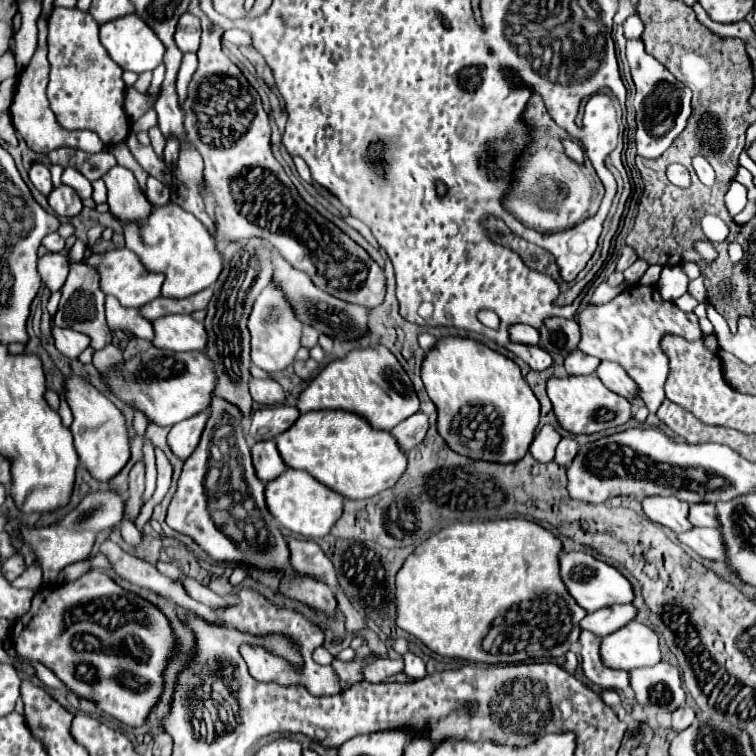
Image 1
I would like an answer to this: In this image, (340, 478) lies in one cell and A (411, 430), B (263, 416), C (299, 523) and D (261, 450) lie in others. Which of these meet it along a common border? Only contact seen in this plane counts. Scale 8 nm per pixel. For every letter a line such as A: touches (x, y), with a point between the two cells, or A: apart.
A: touches (397, 442)
B: touches (288, 428)
C: touches (319, 481)
D: touches (280, 454)

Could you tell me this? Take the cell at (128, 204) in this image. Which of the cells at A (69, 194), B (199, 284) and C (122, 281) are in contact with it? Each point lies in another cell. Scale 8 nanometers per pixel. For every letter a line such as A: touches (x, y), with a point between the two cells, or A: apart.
A: apart
B: touches (136, 219)
C: apart

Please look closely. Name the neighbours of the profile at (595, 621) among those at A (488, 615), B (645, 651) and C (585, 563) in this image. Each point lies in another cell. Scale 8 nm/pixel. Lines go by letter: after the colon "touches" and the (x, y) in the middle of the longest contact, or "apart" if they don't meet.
A: touches (581, 620)
B: touches (618, 628)
C: touches (609, 606)

